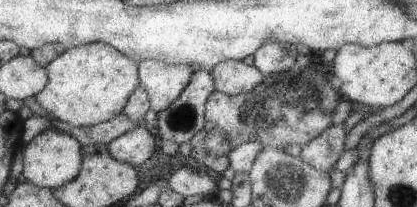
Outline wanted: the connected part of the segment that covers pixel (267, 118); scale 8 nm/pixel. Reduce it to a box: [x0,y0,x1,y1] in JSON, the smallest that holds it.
[189,63,339,175]

